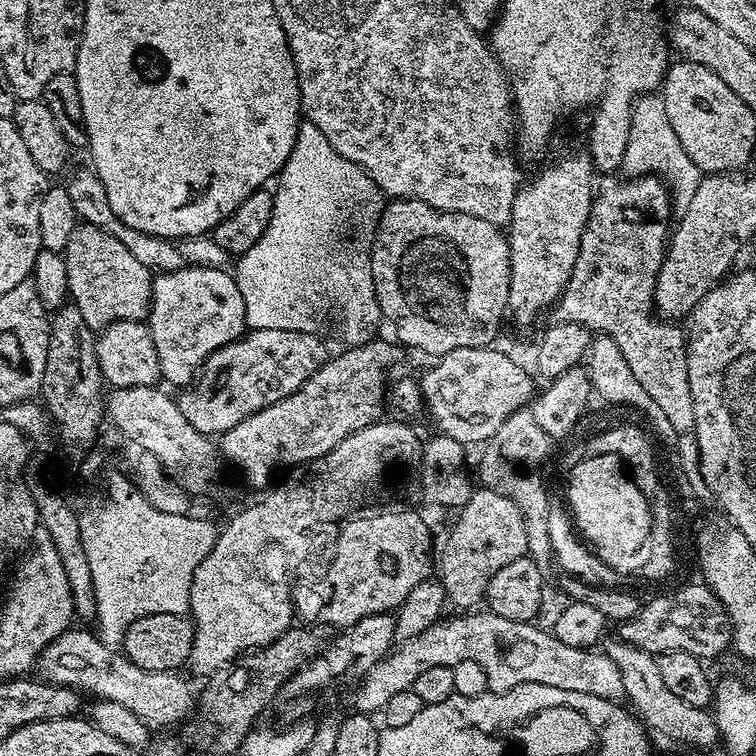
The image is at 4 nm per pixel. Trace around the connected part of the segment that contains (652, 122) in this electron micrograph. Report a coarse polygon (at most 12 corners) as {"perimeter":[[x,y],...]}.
{"perimeter":[[664,97],[632,105],[623,171],[660,177],[686,210],[702,173],[682,150]]}

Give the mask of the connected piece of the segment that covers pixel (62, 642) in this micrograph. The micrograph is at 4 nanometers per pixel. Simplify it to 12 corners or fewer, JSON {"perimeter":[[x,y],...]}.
{"perimeter":[[76,626],[39,679],[116,702],[152,730],[193,714],[179,671],[142,670]]}

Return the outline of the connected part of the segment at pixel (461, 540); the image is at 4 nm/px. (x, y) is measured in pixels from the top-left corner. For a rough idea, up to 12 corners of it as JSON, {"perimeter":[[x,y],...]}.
{"perimeter":[[473,491],[438,579],[453,609],[485,603],[490,578],[527,553],[506,494]]}

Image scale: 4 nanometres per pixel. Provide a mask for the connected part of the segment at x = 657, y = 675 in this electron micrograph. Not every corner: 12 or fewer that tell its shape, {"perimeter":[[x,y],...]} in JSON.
{"perimeter":[[607,645],[624,700],[645,729],[676,744],[721,743],[713,713],[666,687],[657,657]]}

